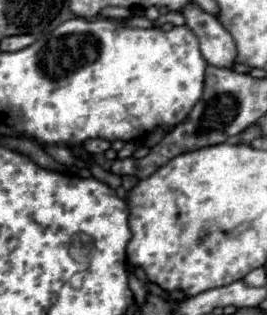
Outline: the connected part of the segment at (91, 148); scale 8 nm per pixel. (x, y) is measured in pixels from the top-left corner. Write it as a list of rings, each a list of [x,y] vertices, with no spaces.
[[[93,138],[93,140],[87,140],[83,142],[83,148],[91,154],[103,154],[111,144],[107,140],[101,140],[101,138]]]

